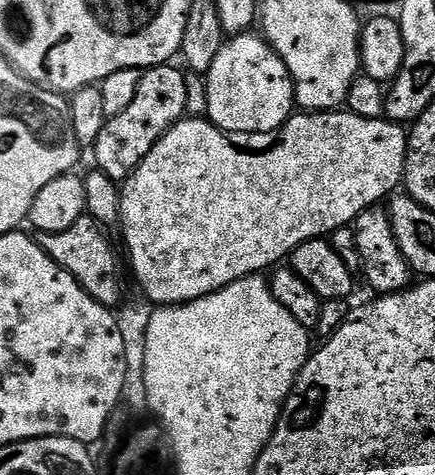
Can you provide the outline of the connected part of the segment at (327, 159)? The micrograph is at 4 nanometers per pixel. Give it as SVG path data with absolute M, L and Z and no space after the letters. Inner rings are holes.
M297 111L285 120L285 126L276 133L261 135L256 139L245 139L242 145L236 145L234 138L205 117L186 116L176 121L165 132L163 139L147 151L147 159L135 167L135 171L120 186L121 211L119 230L125 236L125 245L129 248L129 261L133 264L133 273L141 284L141 289L157 307L167 305L185 305L200 297L211 295L231 283L244 277L264 274L280 266L305 241L328 238L336 229L352 226L364 209L374 208L386 200L385 193L392 194L393 188L400 186L405 179L405 160L409 135L404 124L382 118L367 119L350 111Z

